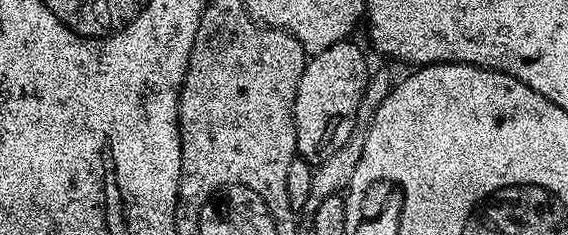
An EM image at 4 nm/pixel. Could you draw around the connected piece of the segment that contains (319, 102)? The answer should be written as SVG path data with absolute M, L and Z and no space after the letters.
M341 41L330 45L330 49L317 51L305 62L304 72L298 81L296 90L296 104L292 110L294 125L296 126L296 154L313 165L326 161L326 157L338 153L342 145L346 145L346 137L354 129L354 121L358 113L358 105L364 96L364 90L368 88L370 78L370 66L364 51L353 41Z

